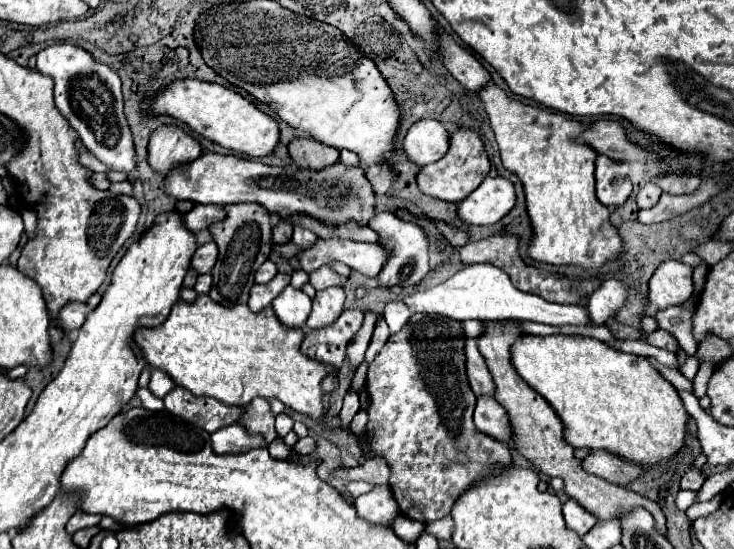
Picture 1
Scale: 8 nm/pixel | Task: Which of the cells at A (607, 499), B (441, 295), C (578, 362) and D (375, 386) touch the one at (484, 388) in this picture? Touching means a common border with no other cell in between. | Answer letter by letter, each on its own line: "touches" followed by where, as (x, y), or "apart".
A: touches (486, 365)
B: apart
C: apart
D: touches (465, 369)

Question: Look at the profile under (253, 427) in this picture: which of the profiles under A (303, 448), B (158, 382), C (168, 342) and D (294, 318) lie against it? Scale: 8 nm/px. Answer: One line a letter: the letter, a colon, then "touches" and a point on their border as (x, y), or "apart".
A: apart
B: apart
C: touches (256, 396)
D: apart

